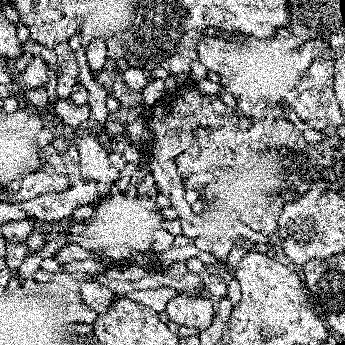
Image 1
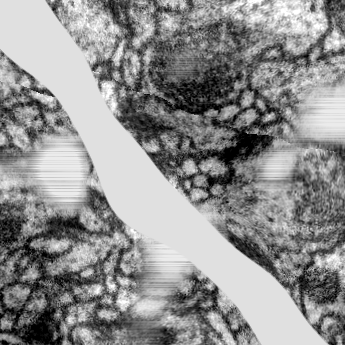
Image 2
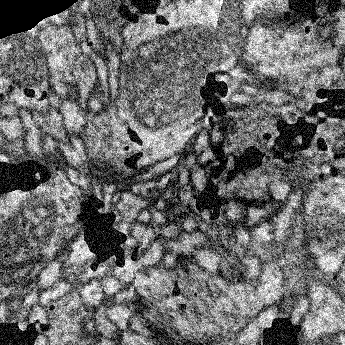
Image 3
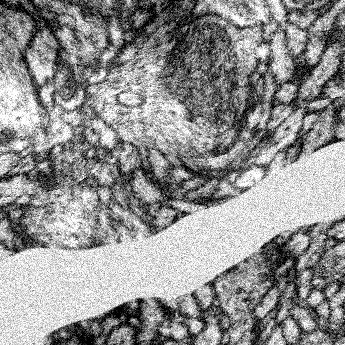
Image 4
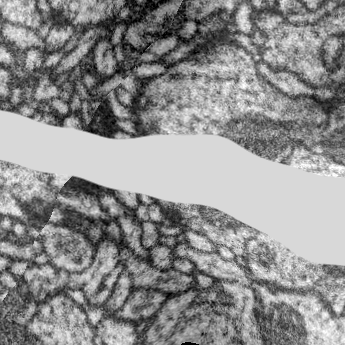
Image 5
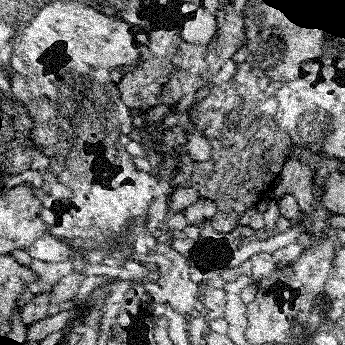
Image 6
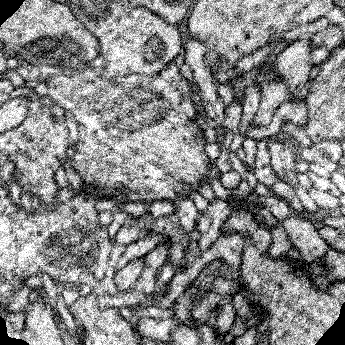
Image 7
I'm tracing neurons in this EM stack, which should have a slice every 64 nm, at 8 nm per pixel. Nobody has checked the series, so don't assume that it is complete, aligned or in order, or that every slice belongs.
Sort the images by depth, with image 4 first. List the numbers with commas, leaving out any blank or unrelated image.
4, 5, 7, 1, 2, 6, 3

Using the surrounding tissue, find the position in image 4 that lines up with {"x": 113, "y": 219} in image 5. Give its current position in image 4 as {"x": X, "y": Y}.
{"x": 297, "y": 237}

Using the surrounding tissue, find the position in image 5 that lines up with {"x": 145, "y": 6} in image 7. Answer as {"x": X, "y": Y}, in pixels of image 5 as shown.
{"x": 294, "y": 289}

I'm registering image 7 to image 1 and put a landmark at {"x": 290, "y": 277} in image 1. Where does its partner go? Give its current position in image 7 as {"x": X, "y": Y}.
{"x": 196, "y": 25}

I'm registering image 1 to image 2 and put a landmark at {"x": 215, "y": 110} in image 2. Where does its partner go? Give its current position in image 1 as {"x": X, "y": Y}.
{"x": 168, "y": 75}

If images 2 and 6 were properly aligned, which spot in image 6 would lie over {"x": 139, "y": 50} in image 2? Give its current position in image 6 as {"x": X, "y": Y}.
{"x": 54, "y": 173}

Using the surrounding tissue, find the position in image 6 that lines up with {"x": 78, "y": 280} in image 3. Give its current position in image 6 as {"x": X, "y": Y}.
{"x": 194, "y": 337}

